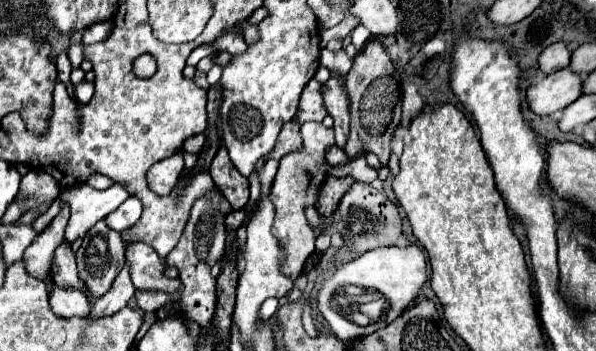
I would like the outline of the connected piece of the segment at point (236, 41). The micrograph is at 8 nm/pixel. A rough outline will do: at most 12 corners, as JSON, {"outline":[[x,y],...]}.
{"outline":[[241,27],[225,29],[215,41],[199,45],[187,65],[199,63],[209,53],[243,51]]}

